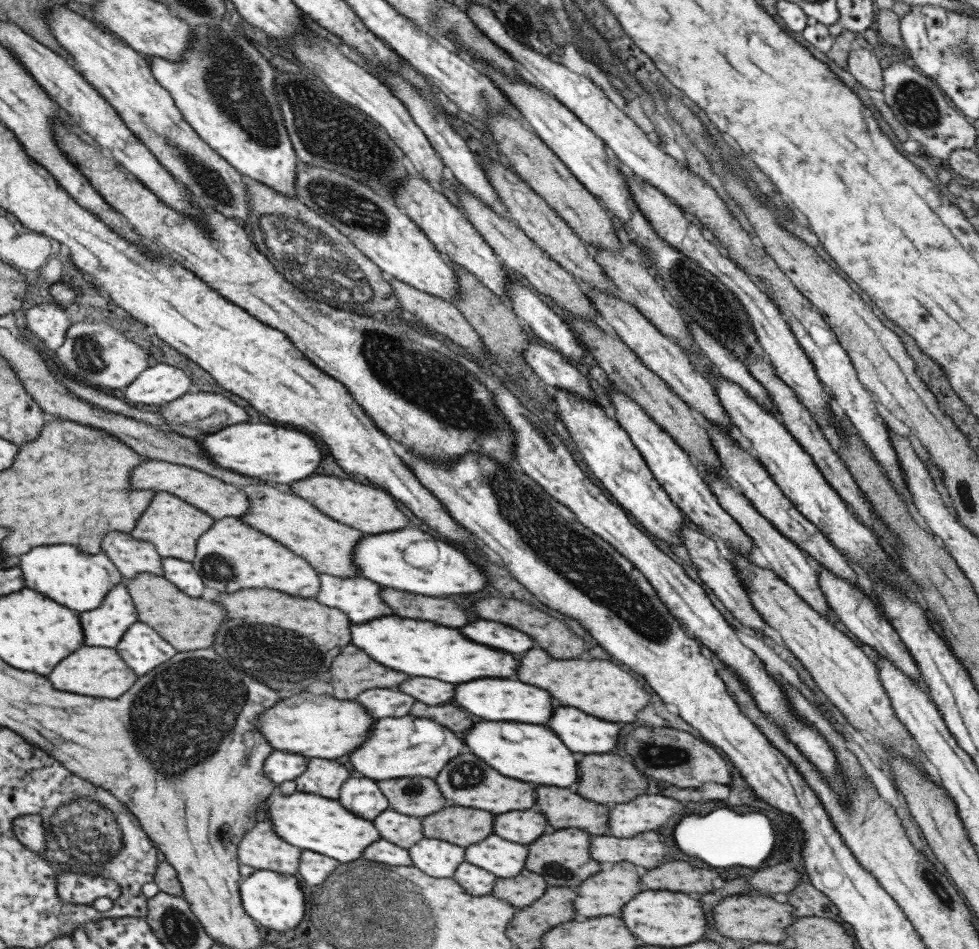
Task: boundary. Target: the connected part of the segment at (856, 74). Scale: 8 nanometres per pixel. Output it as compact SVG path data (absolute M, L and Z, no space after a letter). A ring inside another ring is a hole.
M858 46L853 47L848 52L846 70L867 90L882 90L882 69L872 51Z

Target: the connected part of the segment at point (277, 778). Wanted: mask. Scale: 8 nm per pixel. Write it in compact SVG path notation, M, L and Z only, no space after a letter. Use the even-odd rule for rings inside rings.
M272 750L263 761L263 776L276 786L284 781L293 781L305 772L306 759L299 753Z

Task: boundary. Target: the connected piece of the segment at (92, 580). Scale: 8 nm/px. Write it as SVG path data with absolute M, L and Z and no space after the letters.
M68 544L43 545L19 556L17 565L25 578L25 587L47 596L57 604L75 611L97 608L106 592L123 580L117 567L103 551L89 554Z

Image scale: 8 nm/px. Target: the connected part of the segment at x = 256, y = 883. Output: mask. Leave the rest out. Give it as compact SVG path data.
M255 869L253 873L241 879L238 887L239 898L245 914L265 928L271 928L277 932L293 930L305 914L303 892L299 890L301 886L299 886L299 878L296 875Z

